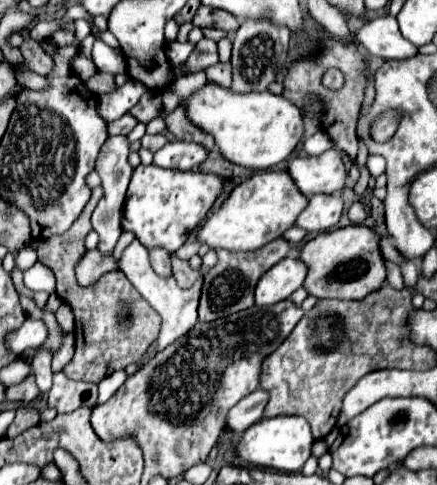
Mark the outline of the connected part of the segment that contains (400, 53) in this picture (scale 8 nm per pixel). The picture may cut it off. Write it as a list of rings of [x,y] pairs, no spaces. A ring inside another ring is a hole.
[[[384,15],[364,23],[354,31],[354,37],[370,51],[370,55],[378,55],[384,59],[408,59],[418,53],[418,47],[410,45],[410,41],[402,37],[396,17],[392,15]]]

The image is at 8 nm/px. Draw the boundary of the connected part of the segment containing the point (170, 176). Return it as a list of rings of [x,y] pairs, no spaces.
[[[138,165],[132,173],[130,179],[130,187],[128,187],[128,195],[124,201],[124,213],[122,213],[122,231],[130,231],[136,235],[136,239],[146,247],[146,249],[154,249],[154,247],[162,247],[168,253],[174,253],[190,235],[190,231],[194,231],[200,221],[206,217],[206,213],[210,211],[210,207],[214,205],[216,197],[222,191],[222,179],[202,173],[202,171],[172,171],[172,169],[162,169],[158,165]]]

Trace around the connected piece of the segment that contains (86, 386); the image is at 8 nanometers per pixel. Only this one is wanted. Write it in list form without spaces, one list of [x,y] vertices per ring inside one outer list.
[[[64,371],[54,373],[54,385],[48,393],[48,407],[58,413],[72,413],[80,407],[94,407],[98,401],[98,387],[94,383],[74,381]]]

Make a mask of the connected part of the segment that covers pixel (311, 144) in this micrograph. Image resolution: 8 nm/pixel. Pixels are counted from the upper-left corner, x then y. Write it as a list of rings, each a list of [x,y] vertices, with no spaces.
[[[318,131],[316,135],[312,135],[312,137],[304,143],[304,151],[306,151],[308,155],[318,155],[318,153],[330,149],[330,147],[332,147],[332,145],[330,145],[330,139],[328,139],[326,133],[322,133],[322,131]]]

